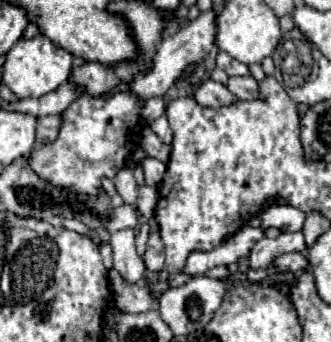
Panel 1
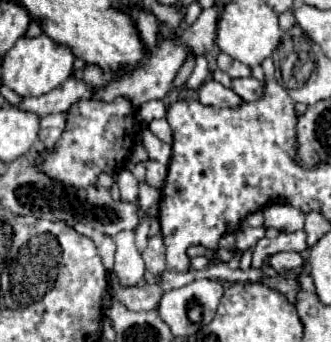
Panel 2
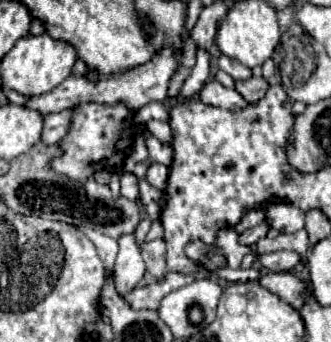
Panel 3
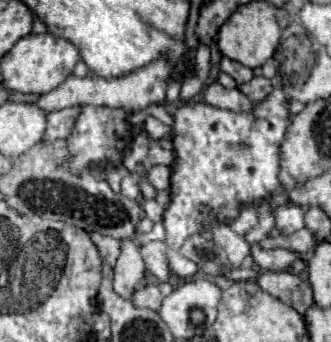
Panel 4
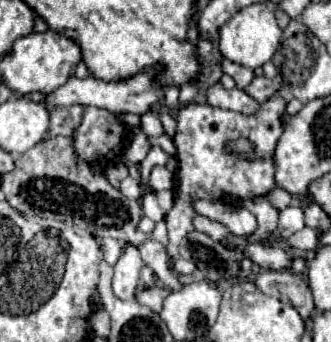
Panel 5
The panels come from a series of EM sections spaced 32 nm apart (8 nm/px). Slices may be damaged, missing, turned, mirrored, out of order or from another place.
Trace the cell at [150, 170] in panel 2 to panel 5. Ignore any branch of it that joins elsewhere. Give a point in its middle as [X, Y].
[162, 179]

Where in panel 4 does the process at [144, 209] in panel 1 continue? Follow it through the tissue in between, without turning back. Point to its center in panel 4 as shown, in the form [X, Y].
[148, 191]

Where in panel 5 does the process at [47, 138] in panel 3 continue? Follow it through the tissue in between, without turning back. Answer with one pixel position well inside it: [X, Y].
[63, 122]

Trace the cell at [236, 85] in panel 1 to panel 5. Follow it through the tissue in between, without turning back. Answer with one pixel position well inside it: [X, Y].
[261, 88]

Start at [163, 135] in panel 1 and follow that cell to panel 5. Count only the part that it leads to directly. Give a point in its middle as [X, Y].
[151, 125]

